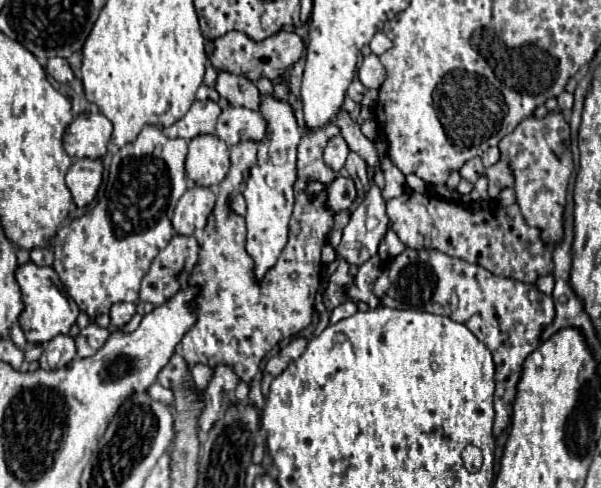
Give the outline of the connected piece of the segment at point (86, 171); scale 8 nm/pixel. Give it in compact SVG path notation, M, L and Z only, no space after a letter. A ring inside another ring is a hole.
M78 159L72 163L66 175L66 185L78 207L86 207L94 201L102 185L104 165L100 159Z

